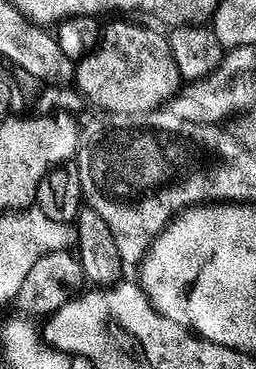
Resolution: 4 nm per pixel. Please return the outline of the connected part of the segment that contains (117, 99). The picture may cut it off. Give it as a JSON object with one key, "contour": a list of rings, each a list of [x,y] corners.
{"contour":[[[113,18],[103,31],[92,51],[88,51],[75,64],[75,85],[102,113],[121,116],[138,116],[141,112],[151,112],[168,101],[181,87],[183,81],[175,62],[171,58],[169,42],[165,36],[151,33],[133,23],[129,18]]]}

